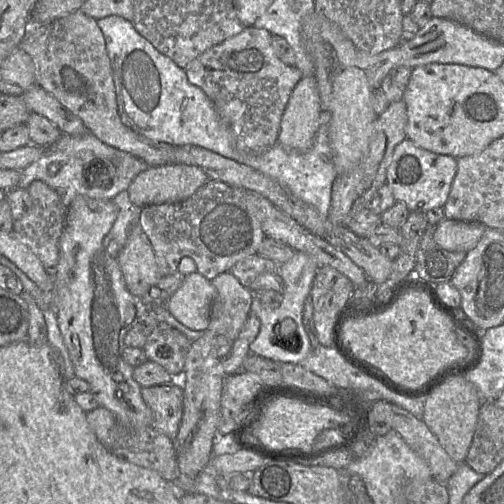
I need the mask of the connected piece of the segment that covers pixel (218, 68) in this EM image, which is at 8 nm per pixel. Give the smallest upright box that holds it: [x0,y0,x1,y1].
[184,26,303,151]

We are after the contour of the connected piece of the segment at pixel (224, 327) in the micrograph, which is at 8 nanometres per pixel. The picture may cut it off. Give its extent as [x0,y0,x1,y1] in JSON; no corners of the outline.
[208,271,253,341]

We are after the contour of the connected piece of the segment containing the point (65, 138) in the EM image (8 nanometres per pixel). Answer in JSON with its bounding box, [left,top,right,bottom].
[17,131,150,207]

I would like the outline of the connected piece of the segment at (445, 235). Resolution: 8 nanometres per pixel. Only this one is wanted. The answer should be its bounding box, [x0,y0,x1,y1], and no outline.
[434,218,487,252]

